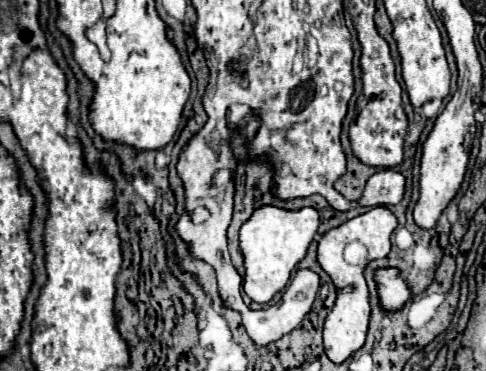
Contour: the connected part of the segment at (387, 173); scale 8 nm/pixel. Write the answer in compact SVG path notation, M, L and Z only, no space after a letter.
M380 170L368 180L360 206L394 206L404 196L404 176L394 170Z

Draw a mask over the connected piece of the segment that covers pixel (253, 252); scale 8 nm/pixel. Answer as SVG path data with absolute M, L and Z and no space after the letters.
M264 206L254 210L252 218L242 224L240 248L246 264L244 292L254 302L266 304L276 296L276 292L288 286L292 272L308 254L310 242L318 231L319 219L320 216L314 208L302 208L300 212L292 212L274 206Z

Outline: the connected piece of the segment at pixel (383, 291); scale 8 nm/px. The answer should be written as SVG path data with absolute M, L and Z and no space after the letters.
M376 270L376 282L380 290L380 302L386 310L398 310L410 298L410 290L404 280L398 278L398 270Z

